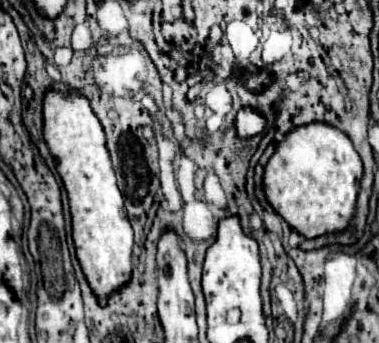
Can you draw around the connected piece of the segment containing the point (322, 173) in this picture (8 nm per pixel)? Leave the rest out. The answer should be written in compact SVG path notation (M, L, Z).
M309 123L293 129L265 165L263 185L271 207L303 237L345 231L355 215L363 163L351 139L333 125Z

